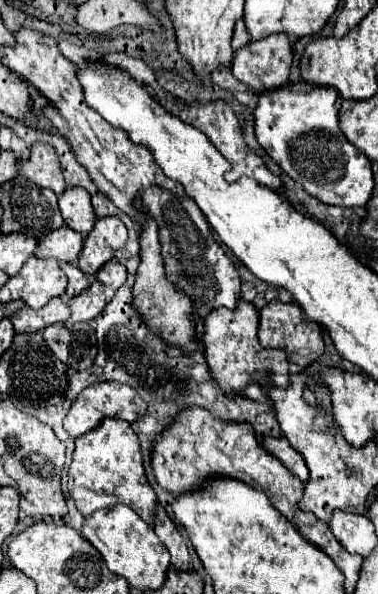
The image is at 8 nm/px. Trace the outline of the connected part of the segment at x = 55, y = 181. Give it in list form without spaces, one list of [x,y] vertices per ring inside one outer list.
[[[35,142],[31,146],[31,156],[27,162],[19,160],[19,174],[41,188],[51,188],[55,194],[61,194],[67,186],[59,168],[57,152],[45,142]]]

